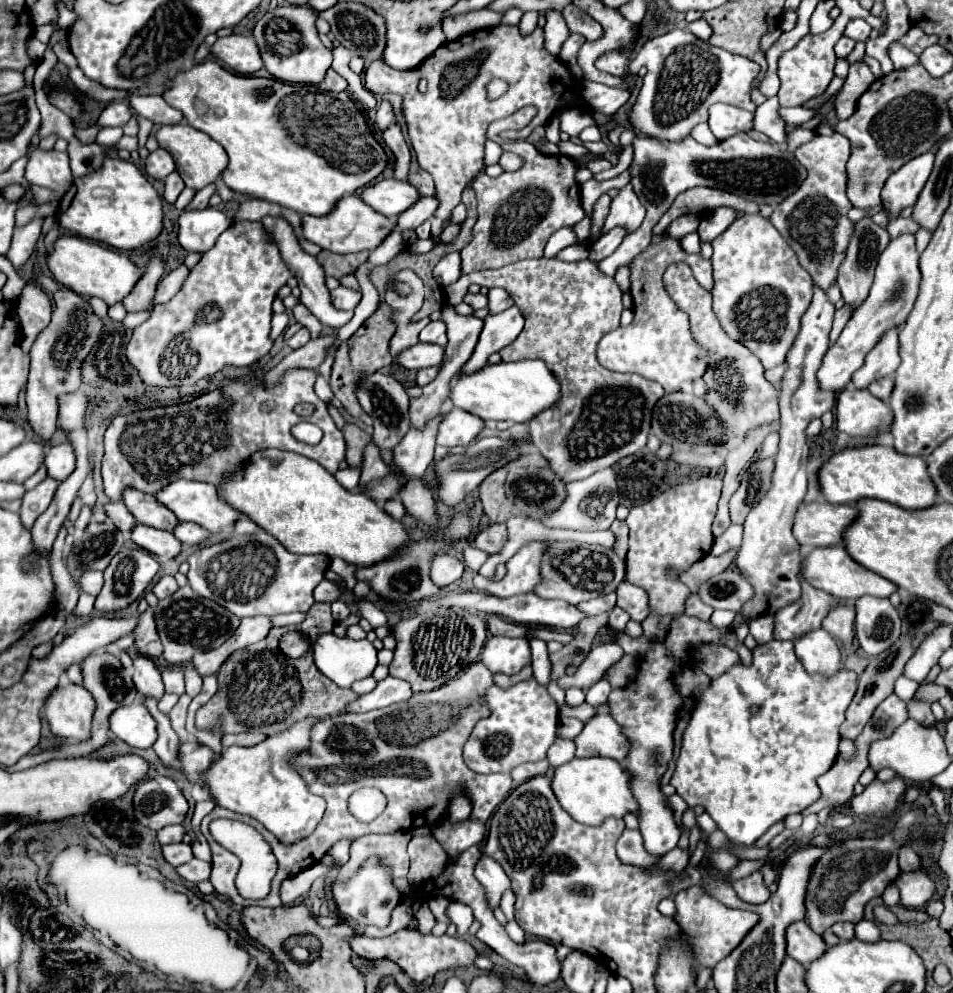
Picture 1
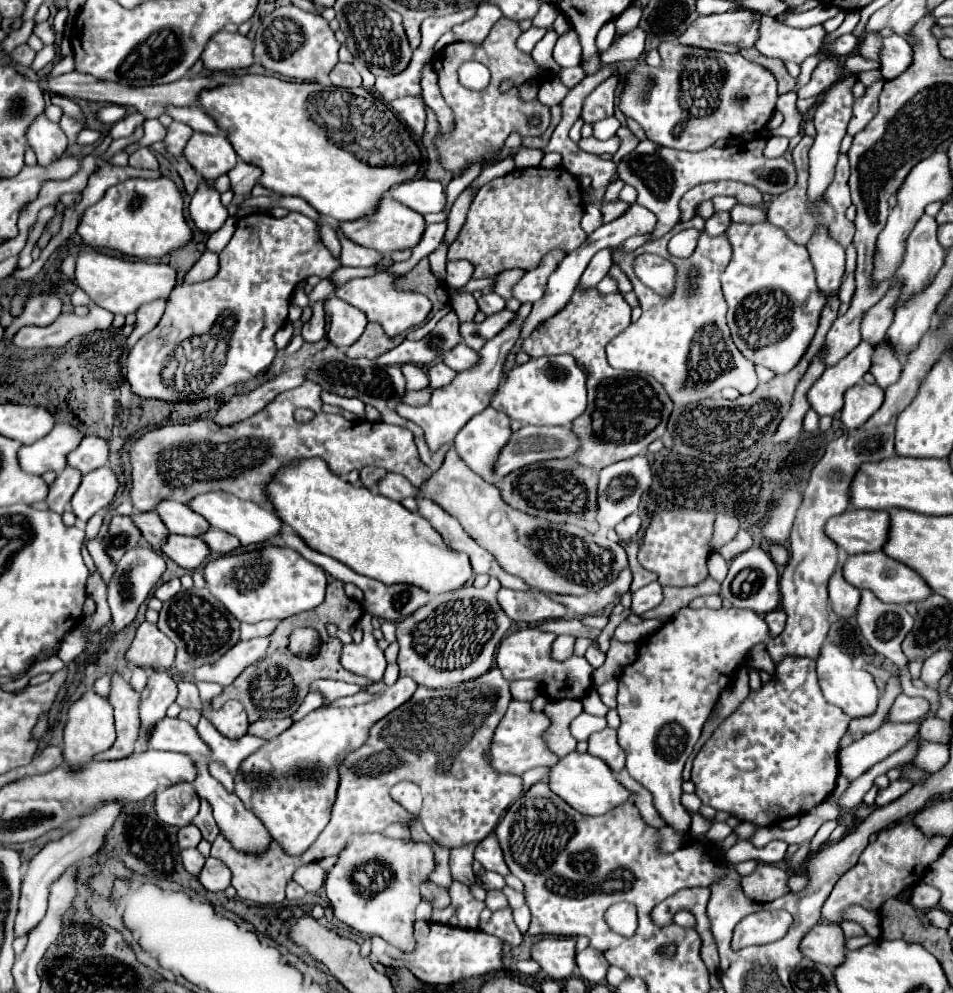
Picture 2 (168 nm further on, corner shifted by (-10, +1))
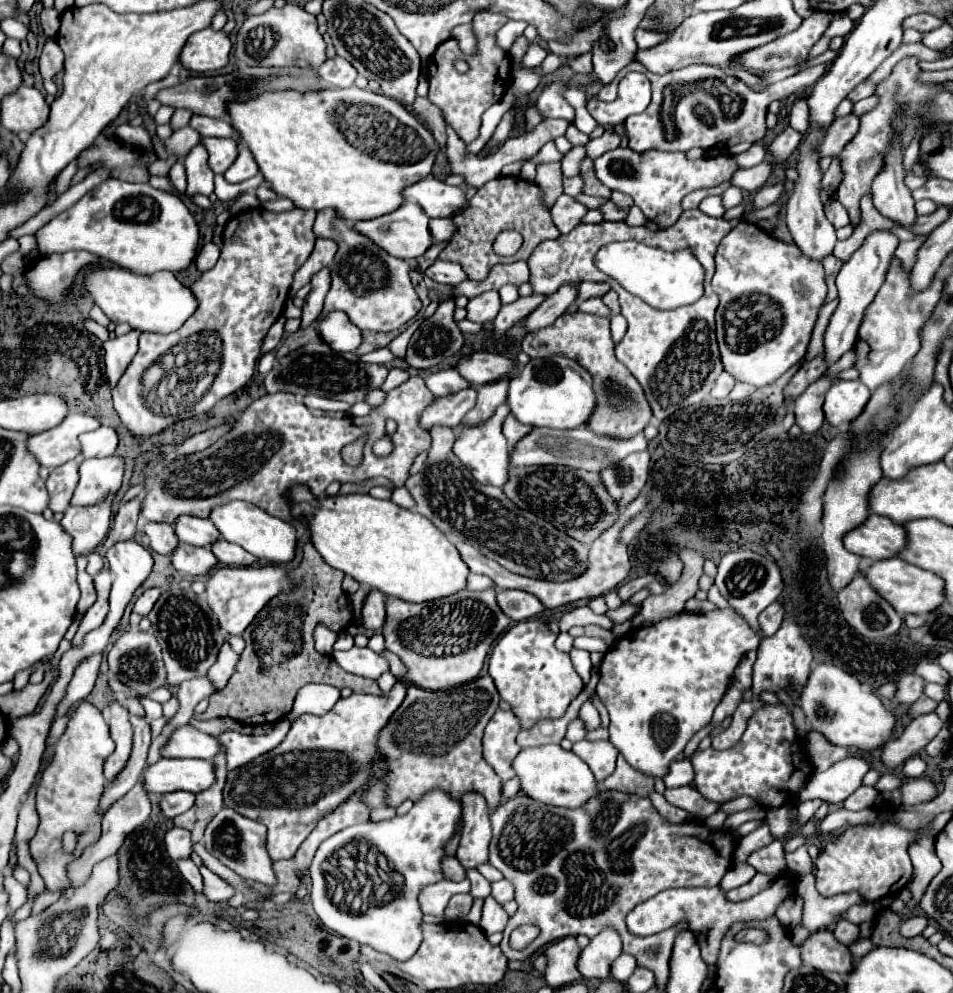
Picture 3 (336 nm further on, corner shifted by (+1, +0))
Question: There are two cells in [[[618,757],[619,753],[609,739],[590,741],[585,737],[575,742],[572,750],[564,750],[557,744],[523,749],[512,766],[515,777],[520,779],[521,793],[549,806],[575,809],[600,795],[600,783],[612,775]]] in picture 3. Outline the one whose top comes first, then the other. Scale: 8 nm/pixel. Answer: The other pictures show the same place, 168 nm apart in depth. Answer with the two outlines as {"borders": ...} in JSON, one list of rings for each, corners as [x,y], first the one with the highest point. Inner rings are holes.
{"borders":[[[[585,737],[574,743],[572,752],[588,764],[599,784],[612,775],[619,757],[618,751],[609,739],[590,741]]],[[[557,744],[523,749],[514,759],[512,766],[515,777],[520,779],[521,793],[549,806],[571,809],[584,807],[602,791],[588,764],[572,750],[564,750]]]]}

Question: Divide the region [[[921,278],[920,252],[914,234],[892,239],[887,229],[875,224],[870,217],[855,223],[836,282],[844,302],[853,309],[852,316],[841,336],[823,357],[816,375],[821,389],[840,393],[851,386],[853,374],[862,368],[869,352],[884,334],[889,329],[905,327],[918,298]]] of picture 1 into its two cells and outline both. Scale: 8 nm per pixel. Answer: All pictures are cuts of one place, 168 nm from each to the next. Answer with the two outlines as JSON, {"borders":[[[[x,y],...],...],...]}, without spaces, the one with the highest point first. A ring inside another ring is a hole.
{"borders":[[[[870,217],[855,223],[854,233],[849,246],[846,248],[846,255],[841,263],[836,282],[844,302],[850,304],[853,310],[857,309],[859,304],[864,302],[867,295],[869,295],[879,257],[886,246],[889,245],[891,239],[889,233],[887,233],[887,229],[875,224]]],[[[904,234],[891,239],[879,257],[869,295],[852,311],[851,319],[843,328],[841,336],[823,357],[816,375],[821,389],[840,393],[851,386],[853,374],[862,368],[869,352],[881,341],[884,334],[889,329],[905,327],[918,298],[921,278],[920,252],[917,250],[914,234]]]]}

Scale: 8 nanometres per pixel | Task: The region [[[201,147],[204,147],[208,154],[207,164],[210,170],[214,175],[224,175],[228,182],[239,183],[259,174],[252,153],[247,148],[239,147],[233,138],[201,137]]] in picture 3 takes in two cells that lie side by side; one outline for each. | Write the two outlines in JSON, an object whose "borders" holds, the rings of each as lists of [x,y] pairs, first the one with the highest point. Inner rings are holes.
{"borders":[[[[201,137],[201,147],[208,154],[207,164],[214,175],[223,175],[239,152],[239,145],[233,138]]],[[[239,147],[236,160],[224,172],[224,178],[231,183],[239,183],[249,180],[259,174],[258,165],[254,160],[252,153],[244,147]]]]}

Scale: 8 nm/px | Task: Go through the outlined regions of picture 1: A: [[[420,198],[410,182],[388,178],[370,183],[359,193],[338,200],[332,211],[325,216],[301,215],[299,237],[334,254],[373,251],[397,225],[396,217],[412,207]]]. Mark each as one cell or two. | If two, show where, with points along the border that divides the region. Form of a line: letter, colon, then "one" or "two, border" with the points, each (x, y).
A: two, border (359, 193), (359, 197), (377, 212), (394, 220)

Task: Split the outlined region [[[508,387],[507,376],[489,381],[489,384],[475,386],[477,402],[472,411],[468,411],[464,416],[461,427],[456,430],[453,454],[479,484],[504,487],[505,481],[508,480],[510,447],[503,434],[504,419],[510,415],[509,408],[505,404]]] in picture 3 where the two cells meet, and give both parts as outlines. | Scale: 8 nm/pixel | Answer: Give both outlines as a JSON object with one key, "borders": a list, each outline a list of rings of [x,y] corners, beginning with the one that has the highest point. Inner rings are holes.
{"borders":[[[[499,377],[496,381],[489,381],[489,384],[475,386],[477,391],[477,402],[464,416],[463,423],[475,424],[491,417],[493,411],[505,403],[509,387],[509,377]]],[[[505,403],[500,404],[491,417],[475,424],[463,423],[456,430],[456,441],[453,445],[453,454],[465,466],[472,477],[479,484],[495,487],[504,487],[508,480],[510,447],[503,434],[504,419],[509,416],[509,408]]]]}

